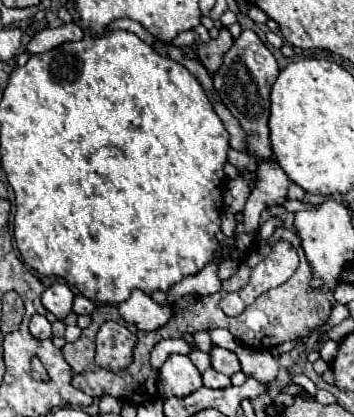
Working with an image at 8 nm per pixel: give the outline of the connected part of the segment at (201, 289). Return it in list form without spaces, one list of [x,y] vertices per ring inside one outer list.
[[[212,260],[204,270],[184,278],[174,288],[170,288],[170,302],[174,304],[178,298],[191,293],[202,294],[202,296],[214,294],[220,288],[222,288],[222,282],[216,274],[216,260]]]

